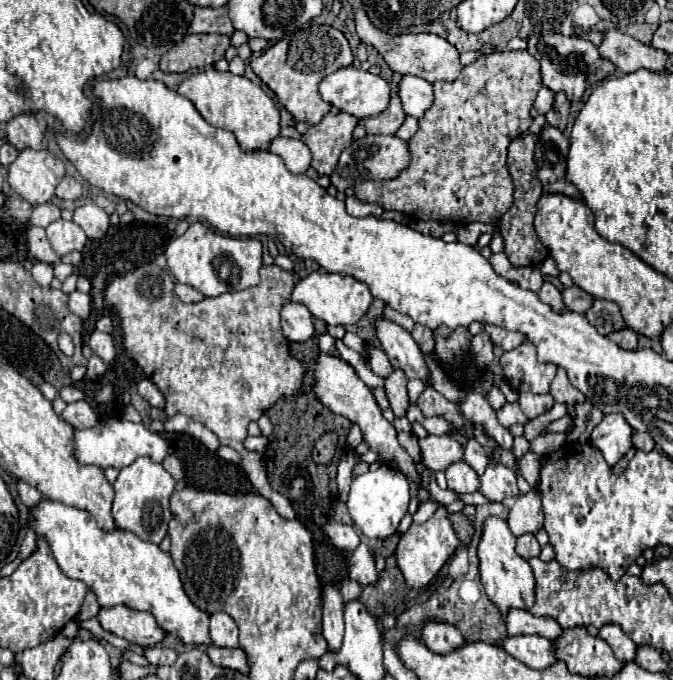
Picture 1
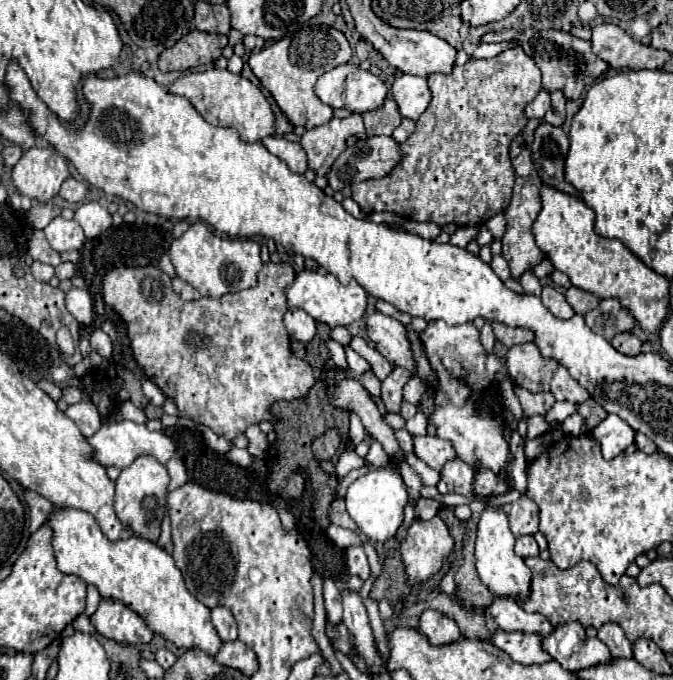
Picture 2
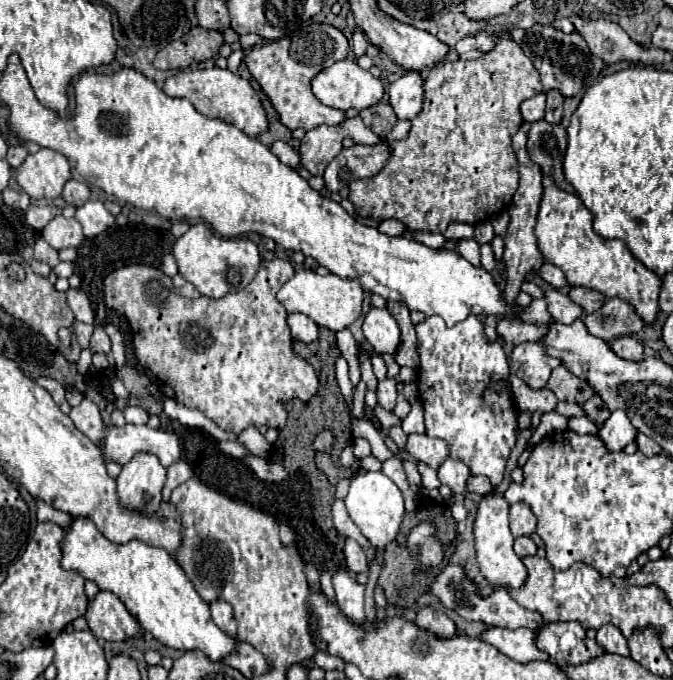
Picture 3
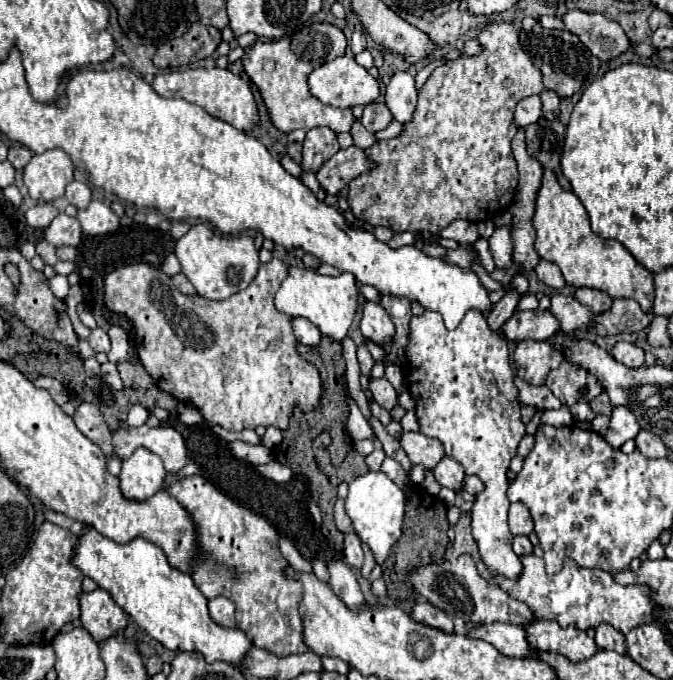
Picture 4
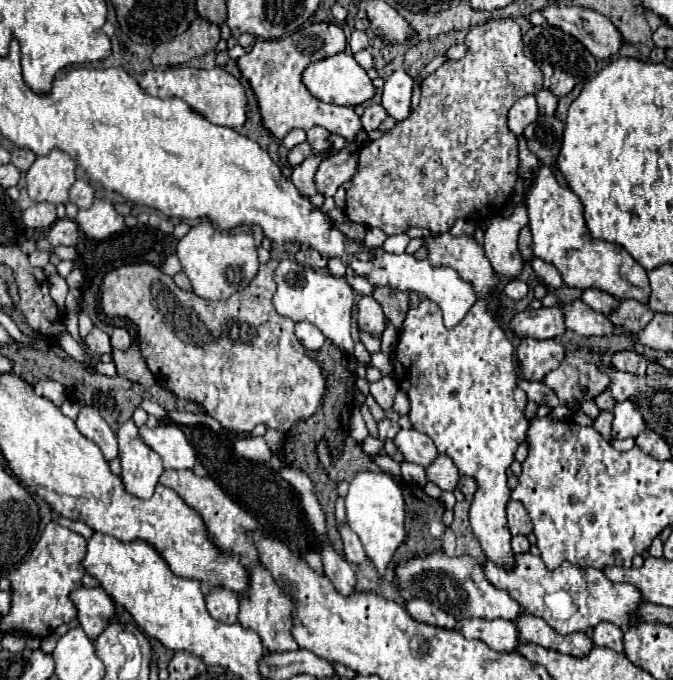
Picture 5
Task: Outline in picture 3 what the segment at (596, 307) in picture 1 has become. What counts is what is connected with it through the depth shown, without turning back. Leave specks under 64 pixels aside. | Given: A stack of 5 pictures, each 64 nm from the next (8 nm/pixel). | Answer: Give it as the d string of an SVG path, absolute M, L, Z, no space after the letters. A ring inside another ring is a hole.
M620 298L606 300L602 308L584 318L584 324L590 330L590 334L606 342L624 334L636 334L644 328L644 322L636 314L636 310Z

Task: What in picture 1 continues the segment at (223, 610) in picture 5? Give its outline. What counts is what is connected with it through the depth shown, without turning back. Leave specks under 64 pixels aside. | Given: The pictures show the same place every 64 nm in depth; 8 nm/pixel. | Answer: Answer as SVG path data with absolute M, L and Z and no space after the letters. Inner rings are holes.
M216 612L210 616L210 640L220 648L238 646L238 626L226 612Z

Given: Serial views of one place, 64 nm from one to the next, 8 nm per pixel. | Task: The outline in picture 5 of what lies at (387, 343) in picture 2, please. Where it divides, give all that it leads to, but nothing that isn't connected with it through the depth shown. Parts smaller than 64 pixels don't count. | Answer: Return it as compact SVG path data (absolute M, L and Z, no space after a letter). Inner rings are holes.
M362 296L358 302L358 326L372 336L382 336L386 330L386 316L372 296Z

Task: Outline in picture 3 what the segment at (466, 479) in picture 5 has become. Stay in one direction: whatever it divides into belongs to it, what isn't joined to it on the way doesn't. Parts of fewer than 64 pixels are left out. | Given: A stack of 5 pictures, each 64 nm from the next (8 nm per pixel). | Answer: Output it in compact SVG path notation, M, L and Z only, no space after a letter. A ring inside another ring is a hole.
M472 476L468 480L468 492L476 492L476 494L484 496L484 494L492 492L492 484L490 484L490 480L486 476Z

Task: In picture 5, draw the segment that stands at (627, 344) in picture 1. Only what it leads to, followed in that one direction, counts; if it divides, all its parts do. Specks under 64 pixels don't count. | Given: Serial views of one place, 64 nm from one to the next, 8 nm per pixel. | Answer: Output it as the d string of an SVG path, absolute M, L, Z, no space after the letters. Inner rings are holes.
M620 350L612 354L612 364L618 370L630 372L630 374L638 374L644 376L646 374L646 358L642 354L638 354L636 350Z

